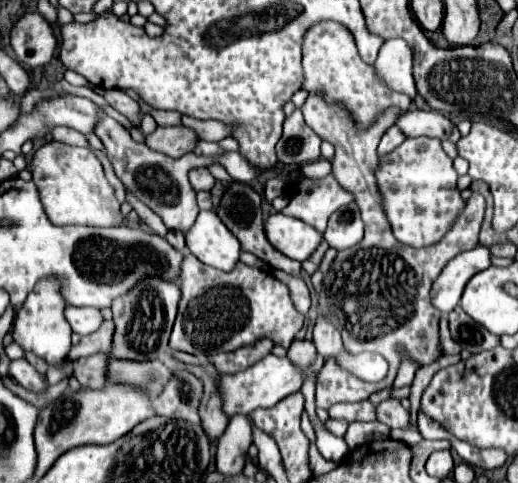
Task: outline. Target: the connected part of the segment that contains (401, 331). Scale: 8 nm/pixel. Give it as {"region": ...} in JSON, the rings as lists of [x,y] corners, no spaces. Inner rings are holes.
{"region":[[[307,96],[305,104],[301,106],[301,112],[307,120],[307,124],[323,138],[329,140],[335,146],[335,158],[333,158],[333,176],[343,184],[343,188],[351,190],[355,194],[355,202],[361,208],[361,216],[365,222],[365,238],[347,248],[341,250],[329,270],[329,274],[323,280],[323,290],[319,296],[319,310],[327,320],[337,324],[337,328],[343,334],[343,346],[351,354],[359,352],[379,352],[389,362],[389,372],[381,382],[369,384],[359,380],[357,376],[349,374],[345,368],[337,364],[337,360],[329,360],[321,372],[317,374],[317,386],[315,386],[315,406],[329,410],[333,404],[339,402],[361,402],[367,400],[373,392],[391,388],[397,370],[401,366],[403,356],[399,354],[399,348],[403,348],[411,360],[415,360],[419,366],[431,364],[435,358],[439,358],[443,352],[439,348],[439,310],[431,304],[431,284],[441,274],[443,266],[457,256],[463,250],[471,250],[479,244],[479,228],[485,214],[485,200],[479,194],[471,194],[467,200],[465,210],[455,220],[451,230],[439,240],[437,244],[431,244],[427,248],[413,248],[407,244],[401,244],[389,226],[389,220],[383,210],[383,196],[377,186],[375,168],[379,168],[377,158],[377,144],[387,128],[395,124],[395,118],[403,114],[401,108],[387,108],[383,110],[375,122],[371,122],[367,128],[359,128],[353,120],[351,112],[341,102],[327,102],[319,96]],[[343,290],[355,290],[351,298],[343,296]],[[387,322],[399,322],[397,328],[387,330]]]}

